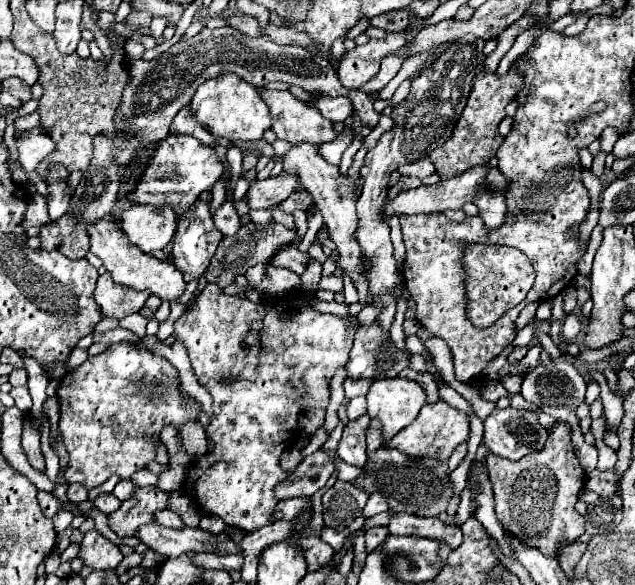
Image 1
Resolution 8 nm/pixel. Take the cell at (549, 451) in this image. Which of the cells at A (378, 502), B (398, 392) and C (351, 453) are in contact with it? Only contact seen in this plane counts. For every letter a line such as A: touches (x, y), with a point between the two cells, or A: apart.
A: apart
B: apart
C: apart

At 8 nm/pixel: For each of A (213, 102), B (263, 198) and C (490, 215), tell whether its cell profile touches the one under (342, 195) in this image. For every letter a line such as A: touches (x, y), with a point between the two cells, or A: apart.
A: apart
B: touches (296, 175)
C: apart

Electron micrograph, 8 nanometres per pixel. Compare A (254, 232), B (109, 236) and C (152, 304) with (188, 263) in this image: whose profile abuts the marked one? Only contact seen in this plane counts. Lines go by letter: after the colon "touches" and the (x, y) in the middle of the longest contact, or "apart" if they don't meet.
A: touches (213, 255)
B: touches (179, 272)
C: apart

